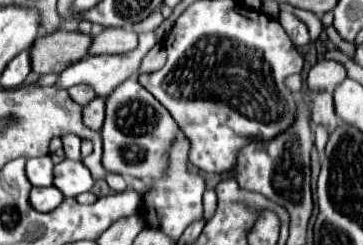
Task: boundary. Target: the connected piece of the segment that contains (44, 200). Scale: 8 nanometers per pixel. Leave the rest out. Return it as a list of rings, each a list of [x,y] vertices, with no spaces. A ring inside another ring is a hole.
[[[32,187],[30,191],[30,203],[40,213],[54,211],[62,201],[64,195],[56,187]]]

